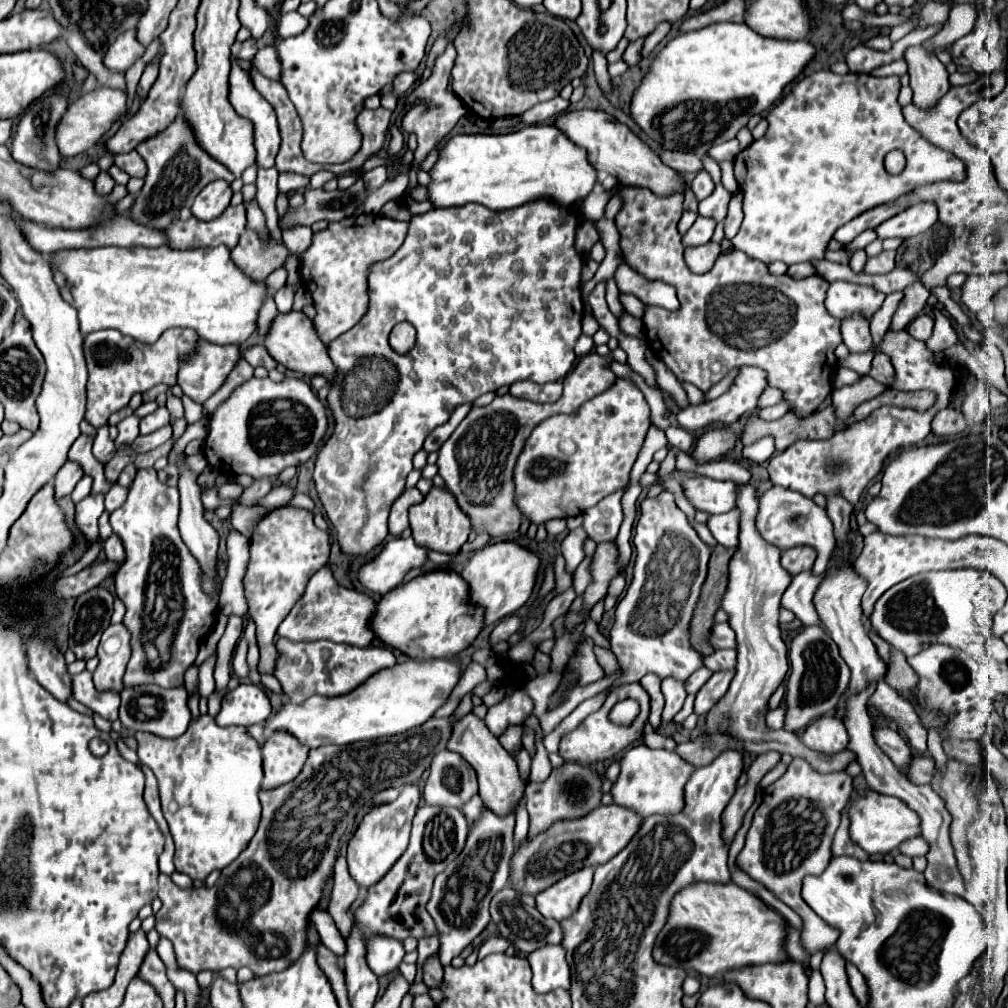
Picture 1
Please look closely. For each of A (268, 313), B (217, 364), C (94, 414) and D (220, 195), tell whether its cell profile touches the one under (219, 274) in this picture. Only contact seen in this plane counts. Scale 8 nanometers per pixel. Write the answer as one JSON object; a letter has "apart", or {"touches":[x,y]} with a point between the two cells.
{"A":{"touches":[259,308]},"B":{"touches":[219,344]},"C":{"touches":[147,343]},"D":"apart"}

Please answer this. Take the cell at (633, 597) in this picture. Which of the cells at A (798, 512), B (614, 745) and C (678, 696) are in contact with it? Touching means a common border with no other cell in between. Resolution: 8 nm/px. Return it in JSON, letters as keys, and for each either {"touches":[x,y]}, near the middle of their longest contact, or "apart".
{"A":"apart","B":{"touches":[624,685]},"C":{"touches":[674,678]}}

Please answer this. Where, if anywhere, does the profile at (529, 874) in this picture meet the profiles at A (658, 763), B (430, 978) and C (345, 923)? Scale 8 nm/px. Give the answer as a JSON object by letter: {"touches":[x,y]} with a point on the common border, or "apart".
{"A":{"touches":[629,810]},"B":"apart","C":"apart"}

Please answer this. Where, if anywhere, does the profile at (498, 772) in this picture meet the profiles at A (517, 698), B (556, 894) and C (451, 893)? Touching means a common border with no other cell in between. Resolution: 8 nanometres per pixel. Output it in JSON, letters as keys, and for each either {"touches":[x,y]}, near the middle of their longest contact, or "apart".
{"A":{"touches":[489,729]},"B":"apart","C":{"touches":[498,813]}}

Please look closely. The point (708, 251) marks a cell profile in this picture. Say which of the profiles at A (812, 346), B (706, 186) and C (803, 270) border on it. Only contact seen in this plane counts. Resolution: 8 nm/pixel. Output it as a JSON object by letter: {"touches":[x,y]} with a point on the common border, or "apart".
{"A":{"touches":[693,270]},"B":"apart","C":"apart"}

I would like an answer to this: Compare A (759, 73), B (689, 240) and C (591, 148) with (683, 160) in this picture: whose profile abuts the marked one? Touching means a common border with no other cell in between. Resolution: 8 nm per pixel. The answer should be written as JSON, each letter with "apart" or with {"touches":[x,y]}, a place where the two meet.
{"A":{"touches":[682,151]},"B":"apart","C":{"touches":[668,166]}}

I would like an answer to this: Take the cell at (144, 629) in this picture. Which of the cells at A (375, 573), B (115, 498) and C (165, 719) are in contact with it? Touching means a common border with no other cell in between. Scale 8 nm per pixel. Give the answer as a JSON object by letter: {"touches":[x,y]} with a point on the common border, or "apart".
{"A":"apart","B":{"touches":[122,503]},"C":{"touches":[154,683]}}

